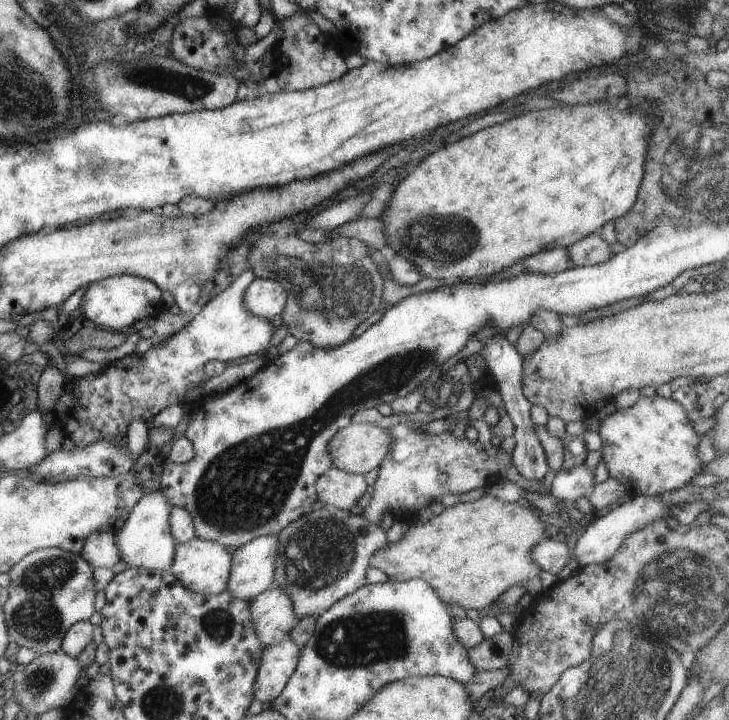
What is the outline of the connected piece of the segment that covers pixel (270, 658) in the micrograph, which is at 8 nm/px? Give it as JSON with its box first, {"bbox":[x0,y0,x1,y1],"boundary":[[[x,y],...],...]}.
{"bbox":[252,638,300,703],"boundary":[[[289,638],[264,647],[253,682],[252,700],[271,703],[293,674],[299,654],[300,648]]]}

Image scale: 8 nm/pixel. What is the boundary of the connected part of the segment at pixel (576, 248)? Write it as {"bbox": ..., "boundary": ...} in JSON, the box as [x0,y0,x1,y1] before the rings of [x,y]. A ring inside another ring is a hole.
{"bbox":[566,232,614,267],"boundary":[[[599,232],[588,234],[566,248],[571,267],[601,264],[614,255],[609,244],[599,236]]]}

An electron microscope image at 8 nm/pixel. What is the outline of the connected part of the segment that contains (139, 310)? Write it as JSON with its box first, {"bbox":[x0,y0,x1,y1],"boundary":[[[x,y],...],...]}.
{"bbox":[78,274,162,331],"boundary":[[[120,274],[89,283],[78,307],[85,316],[86,323],[105,331],[122,331],[125,326],[137,320],[157,314],[155,308],[162,301],[161,291],[150,280]]]}

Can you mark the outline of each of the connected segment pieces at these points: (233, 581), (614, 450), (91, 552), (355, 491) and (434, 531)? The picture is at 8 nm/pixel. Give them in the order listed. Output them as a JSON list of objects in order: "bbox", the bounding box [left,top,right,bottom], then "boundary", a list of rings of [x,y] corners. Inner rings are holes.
[{"bbox":[225,536,277,601],"boundary":[[[258,536],[231,554],[230,578],[225,591],[233,598],[251,601],[262,590],[269,588],[275,572],[277,536]]]},{"bbox":[597,394,705,497],"boundary":[[[657,394],[645,398],[639,397],[632,406],[615,410],[614,414],[609,414],[599,422],[597,434],[600,436],[599,451],[609,478],[622,481],[623,488],[631,497],[659,495],[669,490],[677,490],[679,486],[687,484],[705,466],[699,462],[695,450],[699,434],[693,430],[693,423],[687,420],[685,410],[672,399]]]},{"bbox":[79,531,121,568],"boundary":[[[97,531],[87,536],[79,554],[91,568],[110,568],[121,560],[115,533],[107,531]]]},{"bbox":[315,467,367,510],"boundary":[[[329,467],[315,481],[317,500],[335,509],[348,510],[367,490],[367,484],[360,474],[347,474]]]},{"bbox":[369,492,547,611],"boundary":[[[495,492],[491,496],[483,495],[474,501],[455,503],[453,506],[445,507],[443,512],[433,515],[423,524],[408,526],[397,542],[388,543],[385,548],[375,550],[373,556],[369,558],[369,564],[381,570],[393,582],[423,580],[427,586],[435,590],[443,604],[479,611],[489,606],[509,586],[515,584],[521,584],[531,596],[540,594],[542,588],[539,581],[539,566],[533,560],[529,560],[529,552],[543,539],[547,539],[547,532],[538,511],[523,501],[499,500]]]}]

